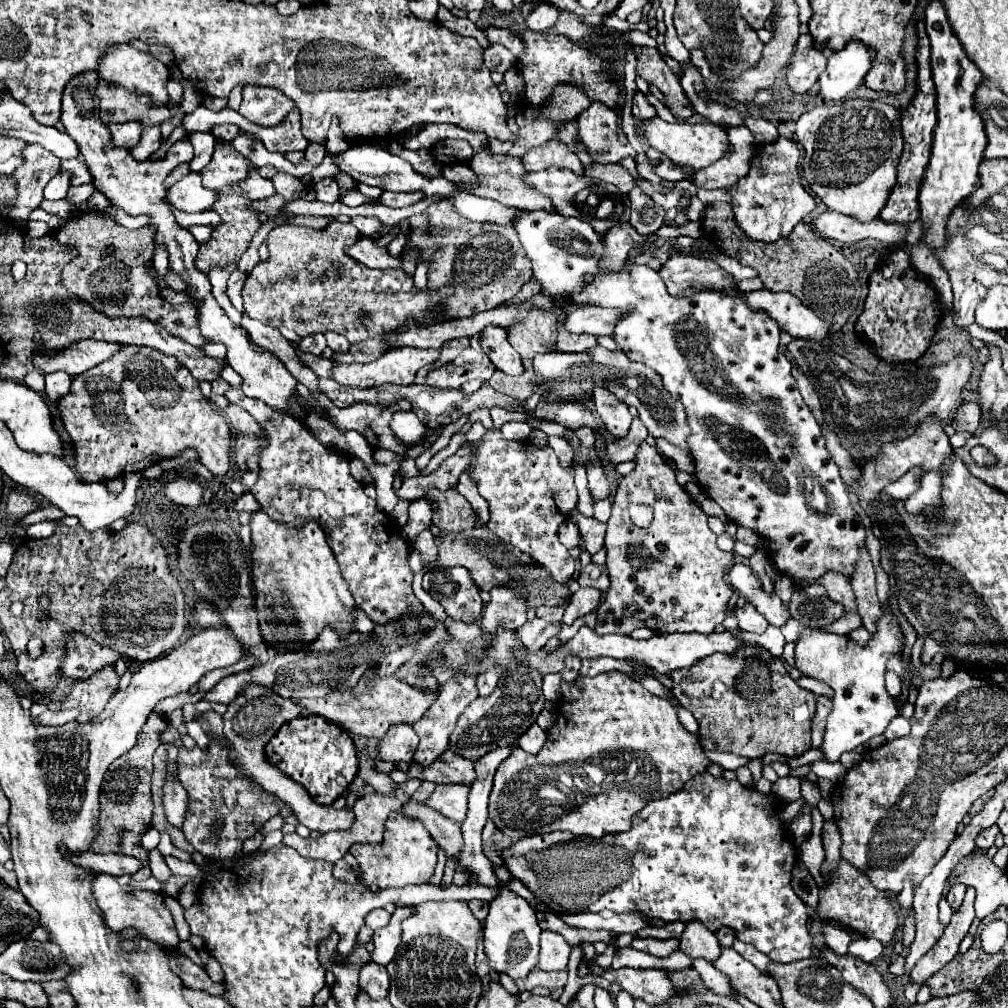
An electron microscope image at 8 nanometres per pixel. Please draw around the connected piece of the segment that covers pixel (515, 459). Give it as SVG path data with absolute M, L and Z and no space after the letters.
M591 427L575 429L581 441L579 453L575 453L569 469L561 469L557 455L551 447L539 449L531 441L503 441L497 429L487 431L477 447L477 455L471 461L471 477L479 487L479 495L489 503L489 529L511 543L519 551L527 553L539 567L551 573L559 583L567 583L575 573L573 557L567 547L557 541L557 529L567 519L569 511L577 505L577 491L573 485L573 465L587 463L587 447L595 445L595 431Z

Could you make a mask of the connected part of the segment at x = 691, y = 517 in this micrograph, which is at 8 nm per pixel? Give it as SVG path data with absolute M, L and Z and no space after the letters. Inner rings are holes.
M643 441L635 455L635 469L619 481L613 499L613 513L607 521L605 549L607 549L607 569L611 587L603 595L597 607L597 627L599 635L623 633L629 635L633 629L649 627L655 633L675 633L675 631L699 631L711 633L717 623L725 619L725 607L733 589L725 583L723 575L731 567L733 553L725 553L717 547L717 535L707 525L707 515L695 503L695 499L675 481L675 471L661 459L657 449ZM629 503L653 507L655 519L647 529L637 527L629 519Z

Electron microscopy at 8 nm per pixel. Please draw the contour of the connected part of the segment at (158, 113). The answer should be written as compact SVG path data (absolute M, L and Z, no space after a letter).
M99 81L99 97L103 123L139 121L145 129L161 125L163 121L171 119L167 107L149 107L147 95L119 91L117 87L107 87L103 81Z

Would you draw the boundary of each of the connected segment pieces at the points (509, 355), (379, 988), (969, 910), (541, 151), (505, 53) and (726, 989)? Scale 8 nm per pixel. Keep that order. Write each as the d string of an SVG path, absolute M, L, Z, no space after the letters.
M489 325L481 331L481 337L479 337L479 345L483 347L483 351L489 355L491 363L507 373L507 375L519 375L523 371L523 365L521 365L521 357L519 353L507 343L507 333L505 329L501 327L495 327L495 325Z
M377 963L363 965L361 975L359 975L359 987L361 987L361 991L365 991L375 1001L385 999L387 991L389 991L387 969L383 965L377 965Z
M967 887L965 893L965 901L959 907L959 911L951 917L951 923L945 927L943 937L935 943L935 947L923 955L923 959L919 959L919 963L913 967L911 971L911 981L917 985L923 985L933 973L937 973L945 963L949 963L957 951L959 951L959 943L965 937L971 921L975 919L975 911L973 911L973 901L975 901L975 889Z
M549 139L547 143L533 147L523 155L523 167L527 171L541 171L541 169L547 169L551 165L567 167L573 173L583 175L581 173L581 161L577 159L577 155L571 153L567 149L567 145L557 141L557 139Z
M491 43L489 47L483 49L483 61L485 61L485 67L487 67L489 71L505 73L509 67L513 67L515 55L513 55L507 47Z
M703 958L693 960L692 966L701 975L707 988L720 995L733 997L735 989L731 987L727 975L717 971L713 965Z

